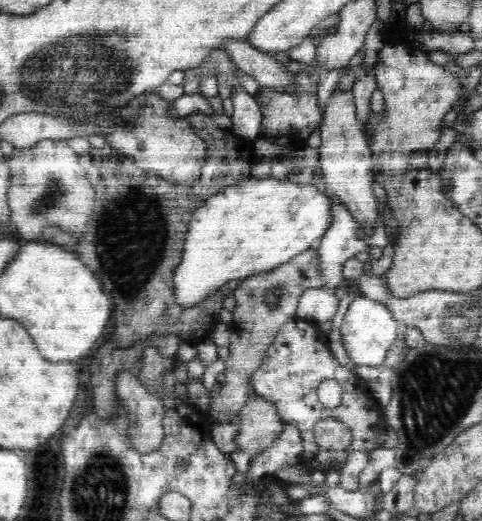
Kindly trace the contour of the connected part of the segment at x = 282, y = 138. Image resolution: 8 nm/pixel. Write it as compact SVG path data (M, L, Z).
M295 74L295 85L297 85L296 94L286 94L273 88L261 88L255 100L260 105L263 114L260 137L275 144L285 144L286 148L292 151L305 148L307 139L314 131L318 130L324 110L317 105L318 84L312 80L309 74Z

